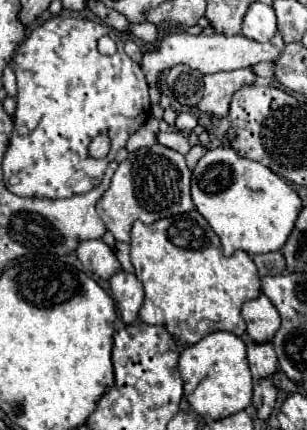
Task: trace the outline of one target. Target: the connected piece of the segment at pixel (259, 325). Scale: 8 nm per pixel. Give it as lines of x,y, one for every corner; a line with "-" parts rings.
265,295
247,301
241,309
241,315
247,321
247,337
253,343
269,343
281,325
275,305

